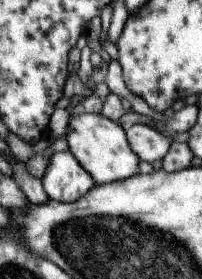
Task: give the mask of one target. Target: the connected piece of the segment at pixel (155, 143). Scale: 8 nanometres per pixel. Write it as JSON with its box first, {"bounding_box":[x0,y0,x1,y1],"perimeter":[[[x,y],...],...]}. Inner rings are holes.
{"bounding_box":[124,124,170,164],"perimeter":[[[132,124],[124,128],[127,143],[141,162],[151,164],[167,154],[170,140],[157,129],[144,124]]]}

